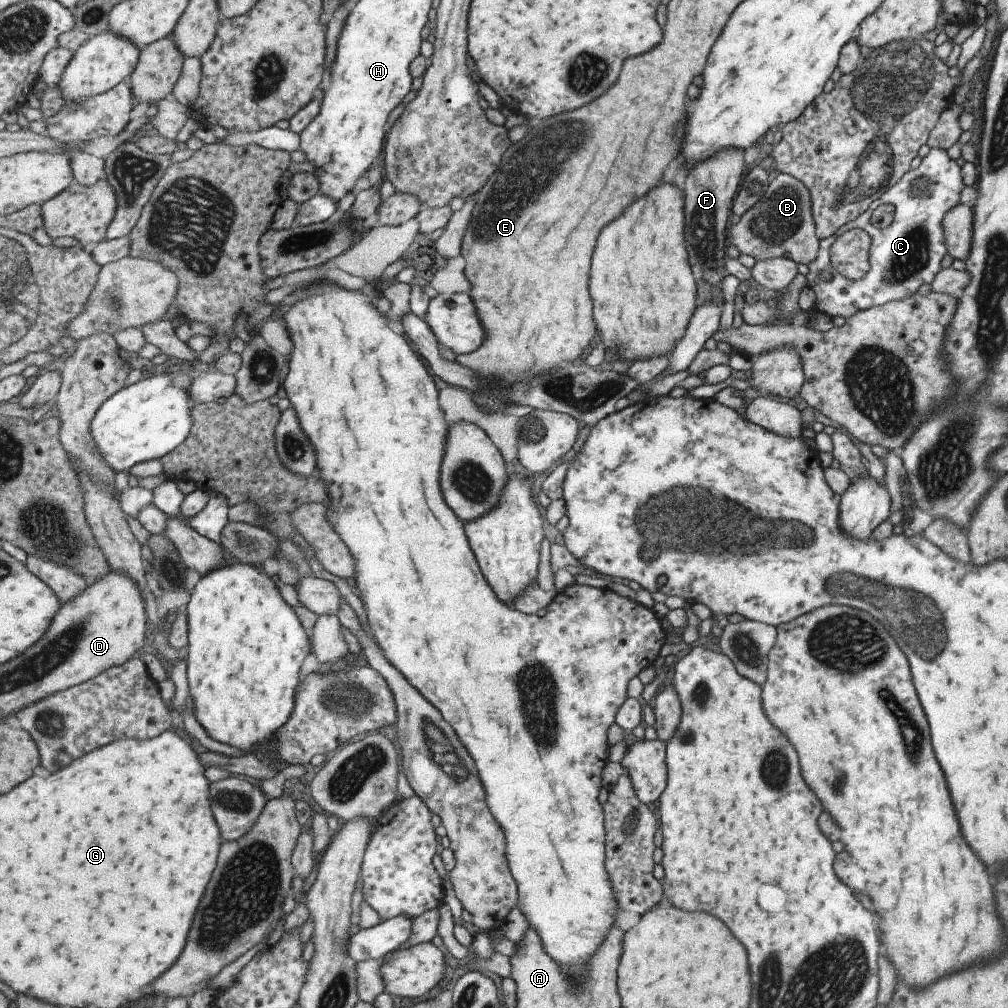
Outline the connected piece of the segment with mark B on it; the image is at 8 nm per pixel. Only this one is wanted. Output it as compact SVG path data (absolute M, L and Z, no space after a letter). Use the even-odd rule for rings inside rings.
M778 173L768 184L761 198L740 216L735 225L727 225L727 245L733 245L741 255L749 255L755 261L773 257L783 257L791 262L808 265L817 254L818 238L815 236L814 222L810 211L809 191L799 180L787 173Z

